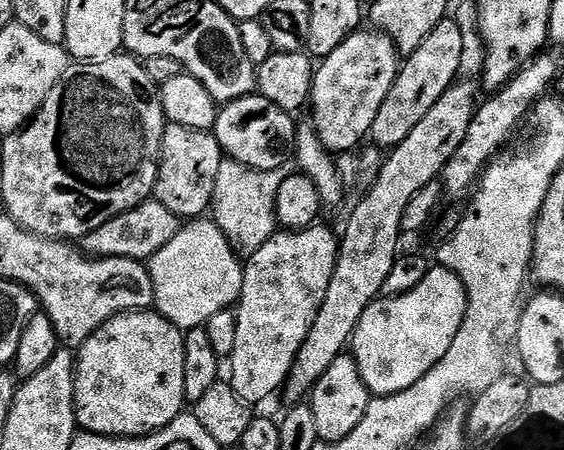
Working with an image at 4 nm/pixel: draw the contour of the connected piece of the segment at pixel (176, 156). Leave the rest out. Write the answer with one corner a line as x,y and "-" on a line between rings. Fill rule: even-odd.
168,124
162,138
155,203
158,202
160,208
170,210
173,218
203,217
211,209
214,186
218,182
218,166
222,166
225,158
226,155
212,132

